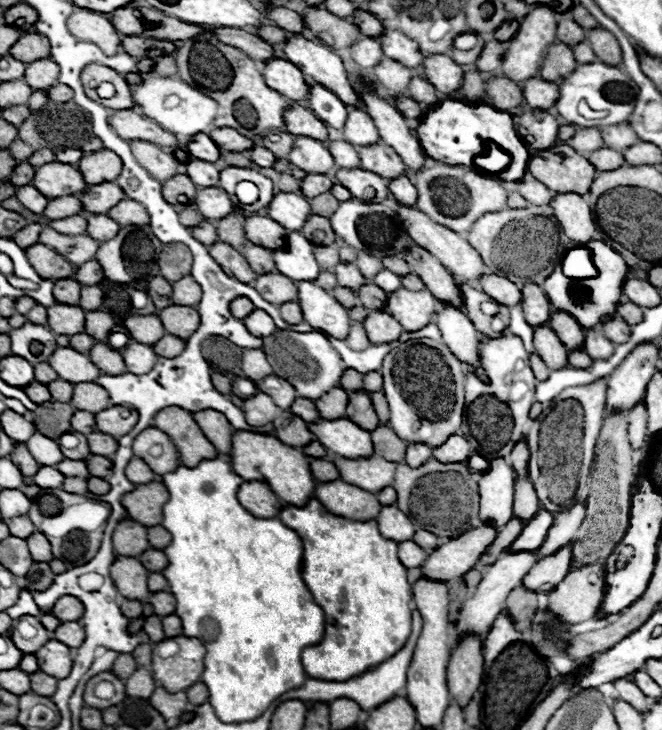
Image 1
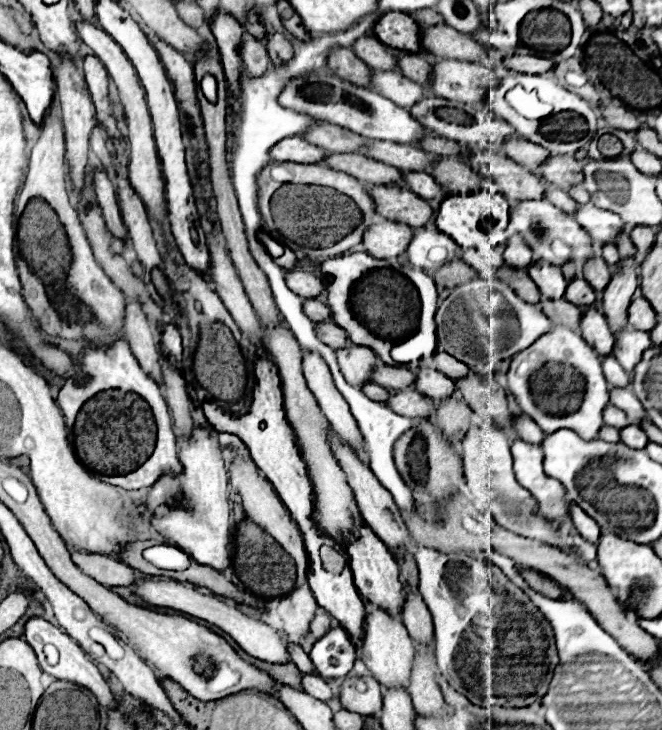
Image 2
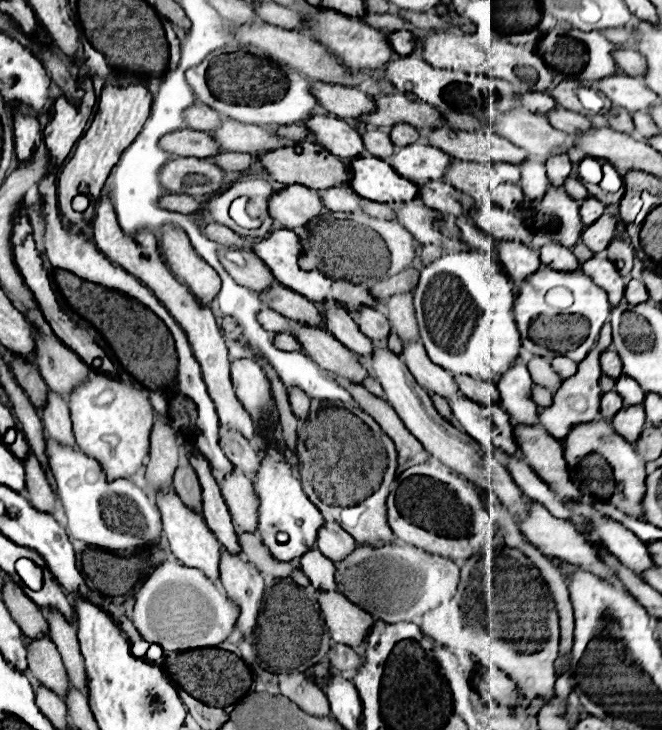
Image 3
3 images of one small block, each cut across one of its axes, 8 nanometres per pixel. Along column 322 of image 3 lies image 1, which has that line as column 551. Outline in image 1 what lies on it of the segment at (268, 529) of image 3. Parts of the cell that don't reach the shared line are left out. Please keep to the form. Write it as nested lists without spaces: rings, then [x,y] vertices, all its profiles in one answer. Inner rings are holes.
[[[540,510],[520,532],[520,536],[510,544],[508,552],[520,552],[520,550],[536,550],[542,546],[548,528],[552,526],[552,516],[546,510]]]

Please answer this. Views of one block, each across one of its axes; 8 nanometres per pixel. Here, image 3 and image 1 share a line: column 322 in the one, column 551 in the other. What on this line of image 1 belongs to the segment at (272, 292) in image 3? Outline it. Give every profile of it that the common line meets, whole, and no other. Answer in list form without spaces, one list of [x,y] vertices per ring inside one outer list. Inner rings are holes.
[[[554,312],[550,318],[550,328],[556,332],[560,342],[564,342],[564,346],[568,350],[582,350],[584,332],[574,318],[568,318],[568,314],[564,314],[564,312]]]

